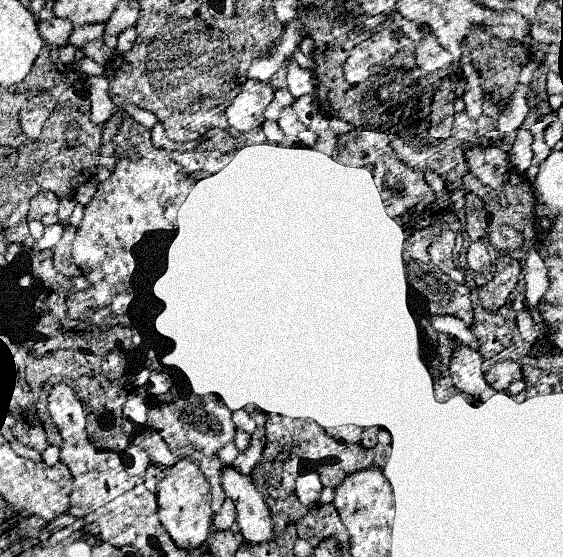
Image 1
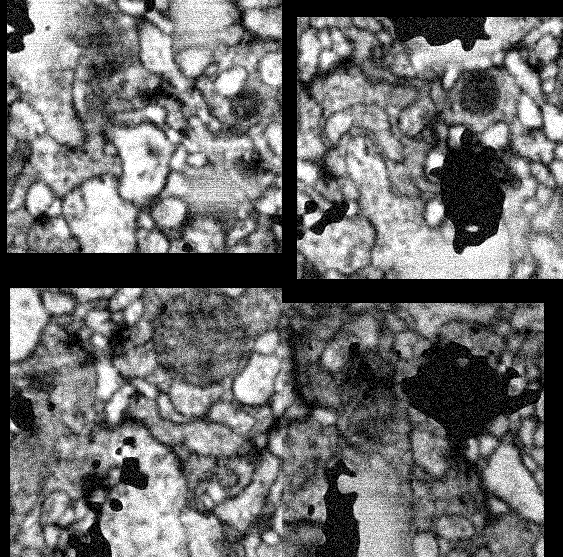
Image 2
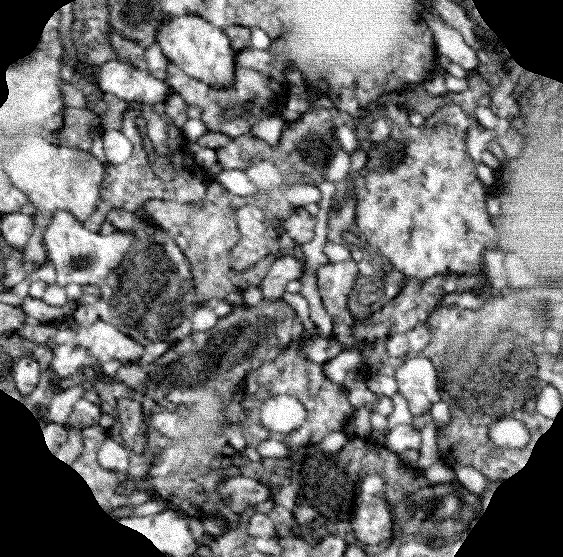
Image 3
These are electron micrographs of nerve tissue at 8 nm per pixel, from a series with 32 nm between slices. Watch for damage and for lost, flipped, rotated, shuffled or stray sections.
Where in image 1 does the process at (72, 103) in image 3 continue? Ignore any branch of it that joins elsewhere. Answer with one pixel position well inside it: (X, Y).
(304, 550)

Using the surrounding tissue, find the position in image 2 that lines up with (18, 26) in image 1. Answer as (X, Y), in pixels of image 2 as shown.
(24, 299)

